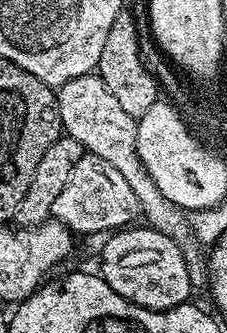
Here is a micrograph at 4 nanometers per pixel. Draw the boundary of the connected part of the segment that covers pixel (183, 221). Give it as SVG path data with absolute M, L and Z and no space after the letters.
M96 74L68 81L57 89L56 95L65 135L80 142L82 149L89 155L104 158L104 162L109 162L116 170L120 170L120 174L124 174L128 186L132 186L132 191L136 194L141 219L149 227L172 238L182 247L186 264L190 268L191 281L205 281L208 276L208 268L204 263L203 249L195 244L193 230L190 228L190 216L183 209L168 202L164 194L160 194L160 186L152 182L148 170L144 170L144 162L140 162L140 154L136 150L138 125L135 117L129 116L122 109L120 102L116 102L112 90L108 90Z

